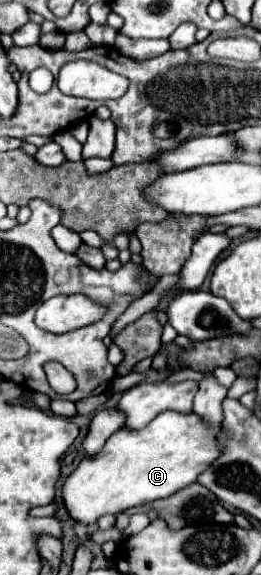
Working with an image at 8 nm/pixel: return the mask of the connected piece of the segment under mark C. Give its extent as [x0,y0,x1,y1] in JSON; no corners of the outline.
[62,412,220,524]

